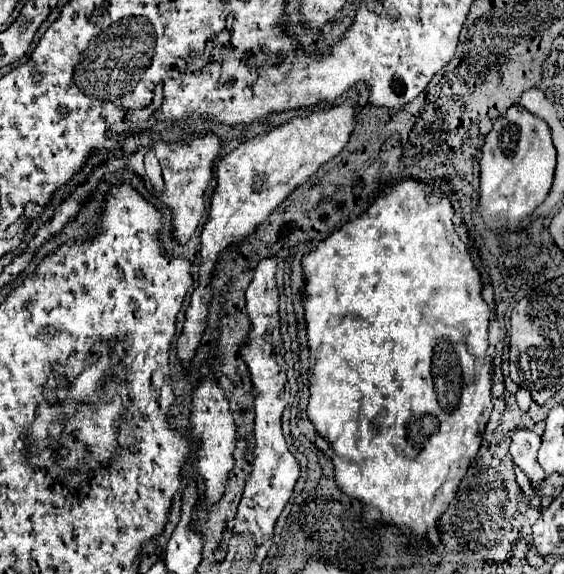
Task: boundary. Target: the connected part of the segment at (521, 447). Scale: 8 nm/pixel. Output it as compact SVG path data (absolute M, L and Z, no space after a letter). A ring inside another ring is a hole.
M517 428L513 432L513 442L511 442L511 456L515 464L525 472L525 476L531 480L531 484L541 490L541 482L545 482L545 472L541 470L537 462L537 450L541 444L541 436L527 428Z

